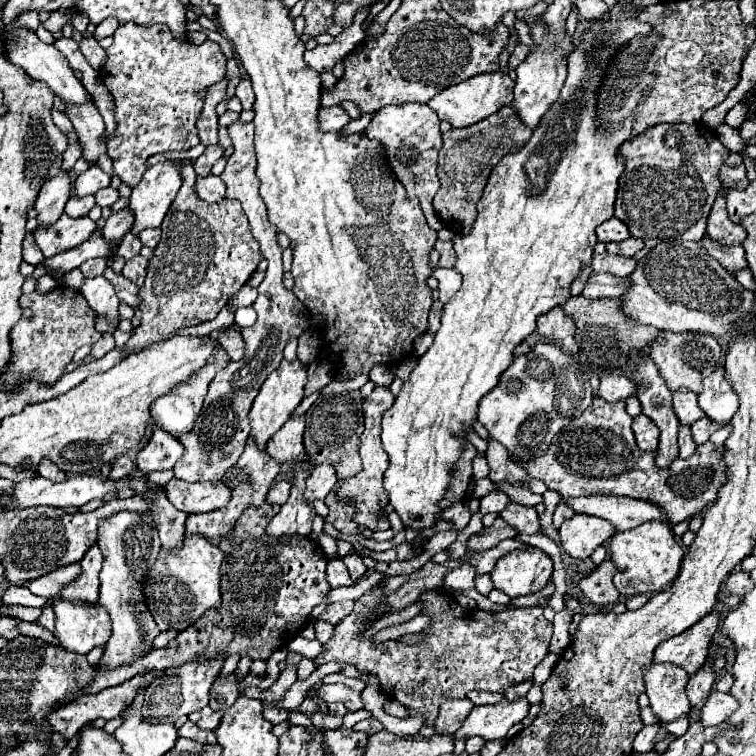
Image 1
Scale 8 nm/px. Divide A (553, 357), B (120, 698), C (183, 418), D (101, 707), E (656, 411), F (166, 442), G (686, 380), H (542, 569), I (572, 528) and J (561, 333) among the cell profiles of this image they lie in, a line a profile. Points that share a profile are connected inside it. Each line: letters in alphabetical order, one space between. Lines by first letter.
A
B D
C
E
F
G
H
I
J

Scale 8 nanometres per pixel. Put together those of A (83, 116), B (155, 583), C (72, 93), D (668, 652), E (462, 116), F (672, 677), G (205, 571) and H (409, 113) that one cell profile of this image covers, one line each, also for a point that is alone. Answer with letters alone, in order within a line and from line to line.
A
B G
C
D
E
F
H

